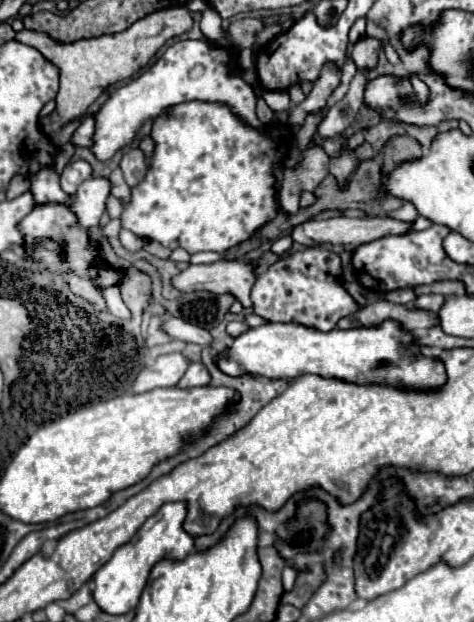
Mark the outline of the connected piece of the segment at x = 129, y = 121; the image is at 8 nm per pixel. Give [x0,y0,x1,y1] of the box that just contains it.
[89,41,267,161]

